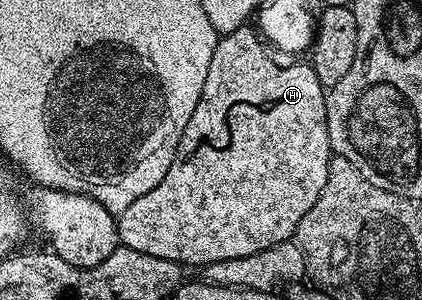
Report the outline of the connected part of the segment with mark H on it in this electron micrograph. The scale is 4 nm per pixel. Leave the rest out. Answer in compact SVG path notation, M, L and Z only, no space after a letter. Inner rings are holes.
M248 26L236 28L217 39L216 49L210 58L210 70L206 70L206 86L202 86L202 98L198 98L198 106L194 106L194 114L190 114L190 122L186 122L186 130L182 130L176 157L170 170L166 170L166 178L162 178L162 182L158 182L150 194L134 198L134 202L130 202L130 206L118 214L116 229L120 235L119 243L123 247L138 250L138 254L173 260L181 266L203 266L210 262L226 262L226 258L246 258L246 254L258 254L258 250L266 250L281 244L283 240L292 240L306 210L318 202L318 194L322 194L322 186L326 186L326 174L334 155L326 130L326 89L318 82L318 74L314 74L311 63L288 64L285 68L275 64L264 49L265 41L250 29Z

